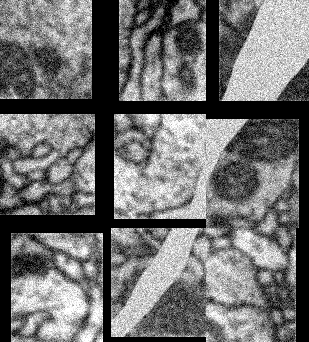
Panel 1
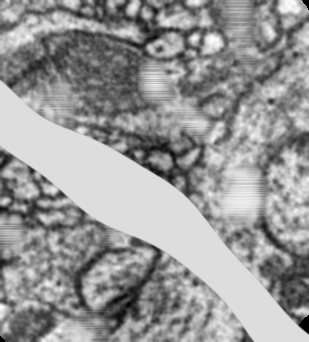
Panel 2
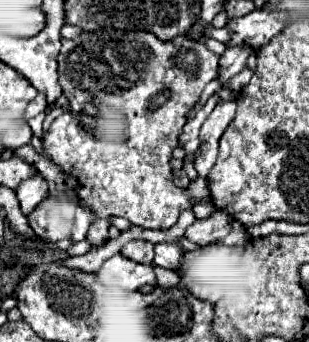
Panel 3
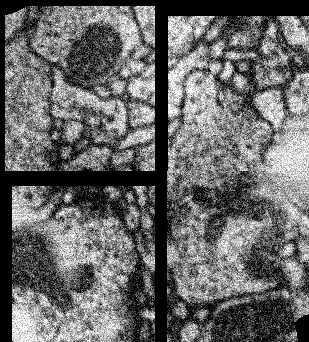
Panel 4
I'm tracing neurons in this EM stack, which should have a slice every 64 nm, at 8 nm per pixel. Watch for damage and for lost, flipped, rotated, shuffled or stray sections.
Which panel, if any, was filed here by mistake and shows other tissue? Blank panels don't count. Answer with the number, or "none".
2

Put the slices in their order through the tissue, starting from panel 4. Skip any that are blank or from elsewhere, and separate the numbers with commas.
4, 3, 1

